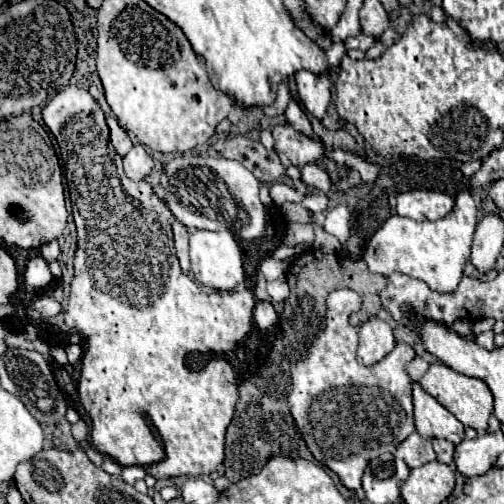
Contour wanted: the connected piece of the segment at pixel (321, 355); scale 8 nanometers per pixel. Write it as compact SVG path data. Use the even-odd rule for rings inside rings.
M345 288L329 294L325 330L311 344L309 356L291 368L293 392L289 396L291 414L307 448L353 492L361 488L363 470L373 456L395 452L415 432L411 378L405 372L405 366L415 358L415 350L409 344L397 344L379 364L361 366L355 358L357 330L349 324L349 316L359 308L361 298L353 290Z

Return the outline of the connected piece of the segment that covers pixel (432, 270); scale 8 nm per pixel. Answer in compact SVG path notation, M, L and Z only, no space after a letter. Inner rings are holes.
M470 191L461 192L455 200L453 212L437 222L417 222L403 216L391 216L367 242L363 258L371 272L383 276L389 276L391 272L403 272L427 282L427 286L435 292L453 292L463 276L465 264L469 262L476 216L477 210Z

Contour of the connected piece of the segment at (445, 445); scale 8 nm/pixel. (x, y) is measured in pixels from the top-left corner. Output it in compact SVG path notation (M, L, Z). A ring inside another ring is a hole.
M433 440L433 450L437 454L437 462L453 464L453 450L455 450L455 446L449 440Z

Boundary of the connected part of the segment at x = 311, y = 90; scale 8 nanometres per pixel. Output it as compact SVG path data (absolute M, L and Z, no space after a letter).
M297 72L297 90L299 98L307 112L311 112L315 118L323 118L329 100L331 100L331 80L329 74L311 74L311 72Z

